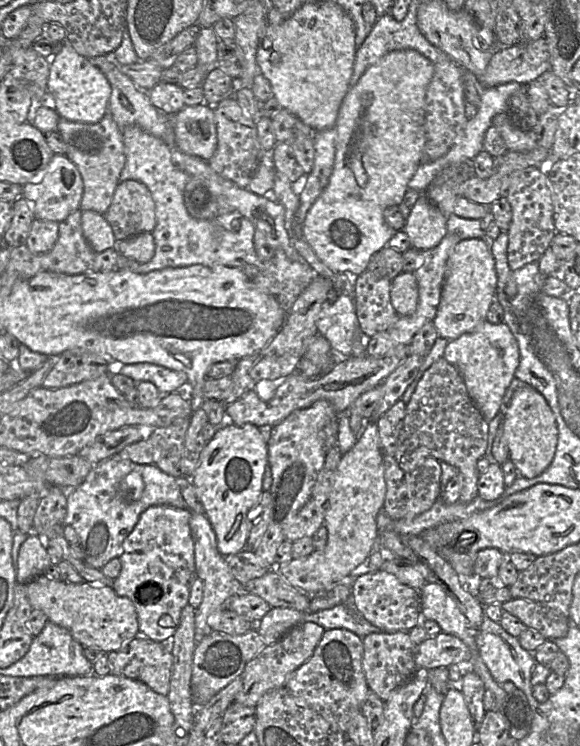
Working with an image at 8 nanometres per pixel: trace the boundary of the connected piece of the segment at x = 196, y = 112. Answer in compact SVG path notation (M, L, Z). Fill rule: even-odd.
M205 103L194 107L183 107L171 118L175 147L185 154L208 161L217 148L213 107Z

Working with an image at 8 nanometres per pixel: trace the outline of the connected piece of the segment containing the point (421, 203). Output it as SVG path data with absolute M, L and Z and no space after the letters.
M421 194L403 228L412 248L427 251L437 246L448 233L446 219L441 210L425 194Z

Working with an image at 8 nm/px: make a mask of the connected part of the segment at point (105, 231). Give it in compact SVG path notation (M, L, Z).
M91 210L83 211L81 226L84 238L96 254L115 247L113 231L105 216Z

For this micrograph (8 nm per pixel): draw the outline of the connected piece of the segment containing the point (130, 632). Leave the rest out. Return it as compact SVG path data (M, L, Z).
M40 574L26 584L26 593L33 609L43 611L48 621L67 629L84 648L95 648L108 654L120 650L139 635L138 616L133 603L118 596L112 585L72 584Z

